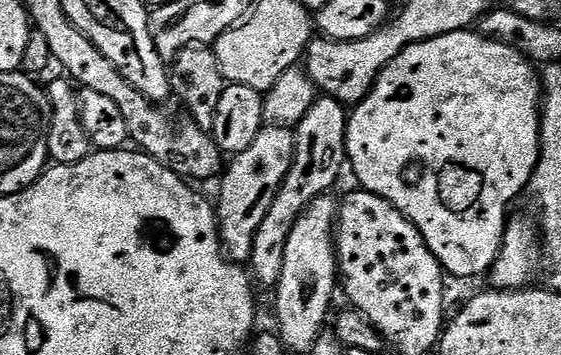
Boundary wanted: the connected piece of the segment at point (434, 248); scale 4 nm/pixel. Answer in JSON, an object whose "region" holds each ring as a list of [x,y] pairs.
{"region":[[[464,30],[462,32],[454,32],[453,34],[441,34],[432,40],[425,42],[417,42],[413,46],[409,46],[401,54],[397,54],[397,58],[390,66],[384,68],[379,73],[379,79],[375,81],[375,85],[371,88],[371,93],[361,101],[361,103],[354,105],[353,111],[347,117],[347,159],[349,161],[349,168],[355,171],[355,176],[359,179],[358,187],[365,192],[372,192],[378,196],[383,196],[394,206],[405,219],[411,220],[413,226],[417,226],[417,230],[423,236],[423,240],[429,246],[429,250],[439,259],[439,265],[443,267],[444,273],[448,277],[451,276],[479,276],[490,273],[491,268],[495,265],[495,259],[499,257],[499,251],[503,245],[503,231],[507,229],[507,221],[509,219],[509,211],[507,207],[510,206],[511,200],[518,198],[522,192],[530,185],[531,176],[535,173],[535,167],[539,161],[539,122],[541,119],[541,76],[537,71],[536,65],[528,60],[526,56],[520,54],[513,46],[507,46],[496,40],[490,40],[488,36],[482,36],[478,30]]]}

